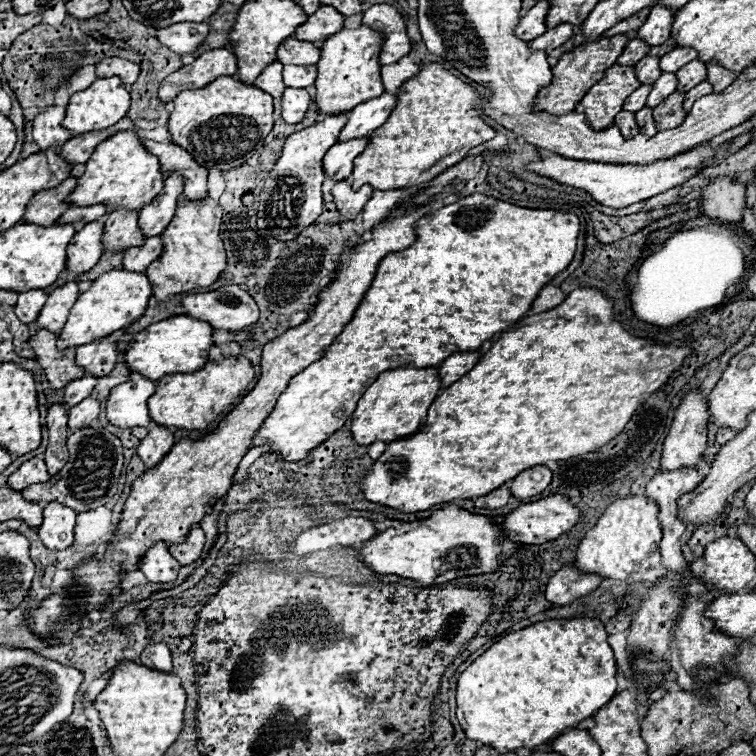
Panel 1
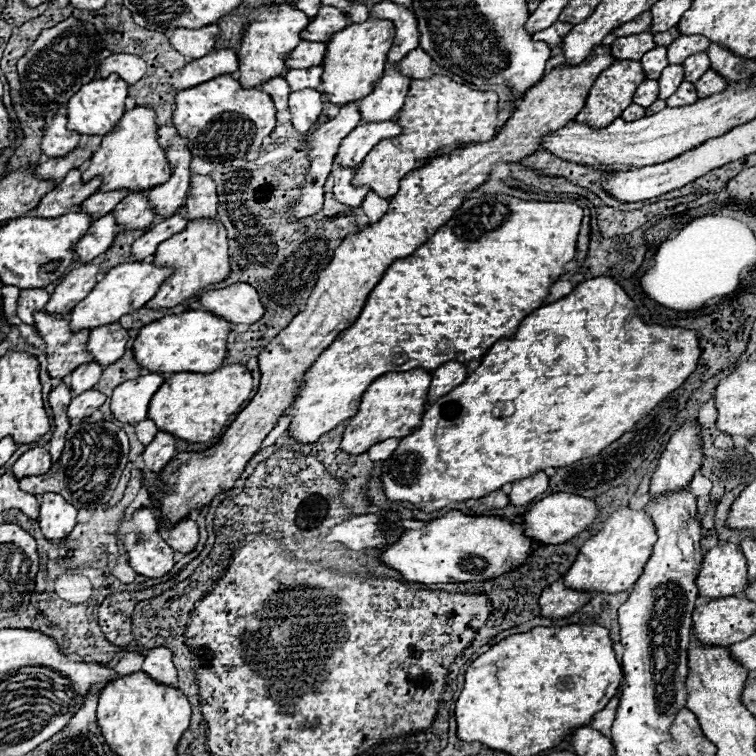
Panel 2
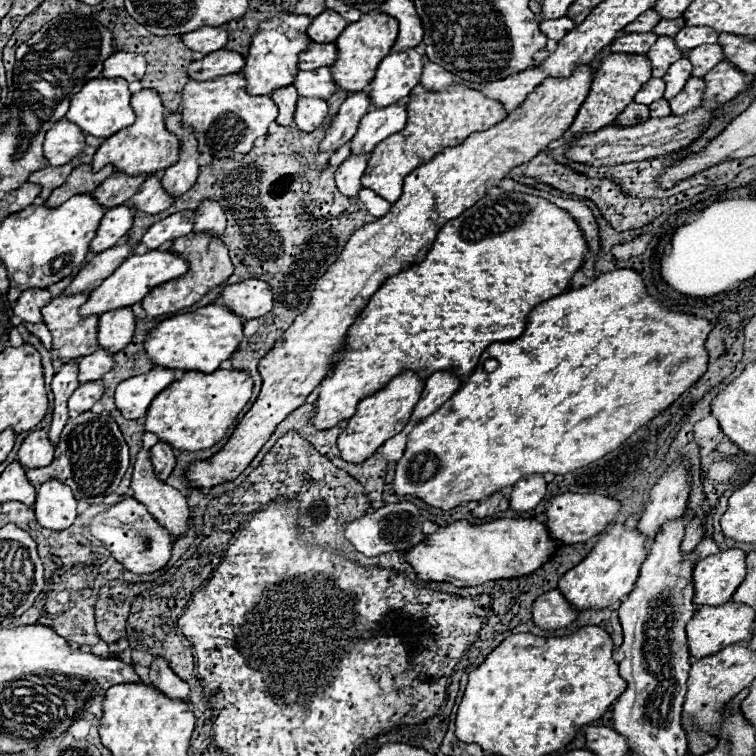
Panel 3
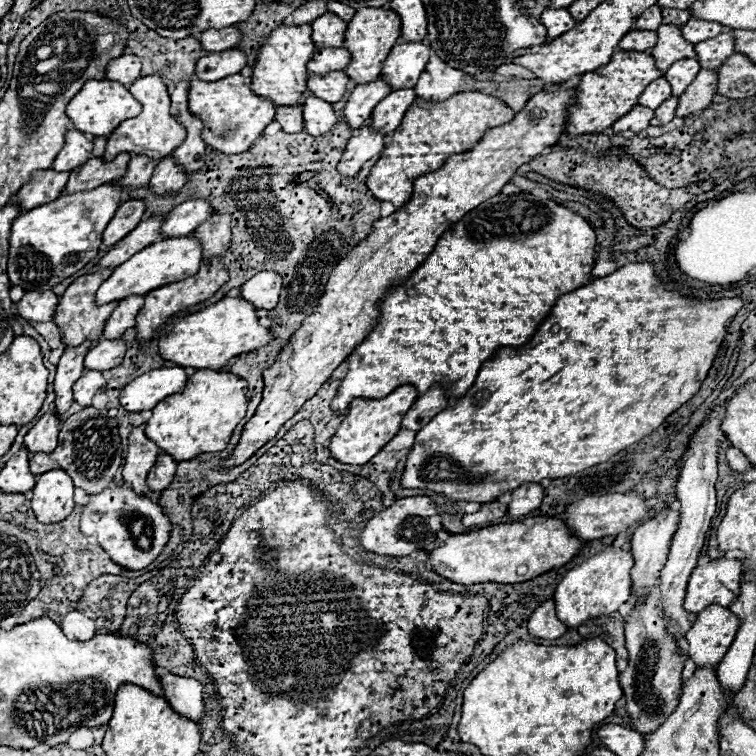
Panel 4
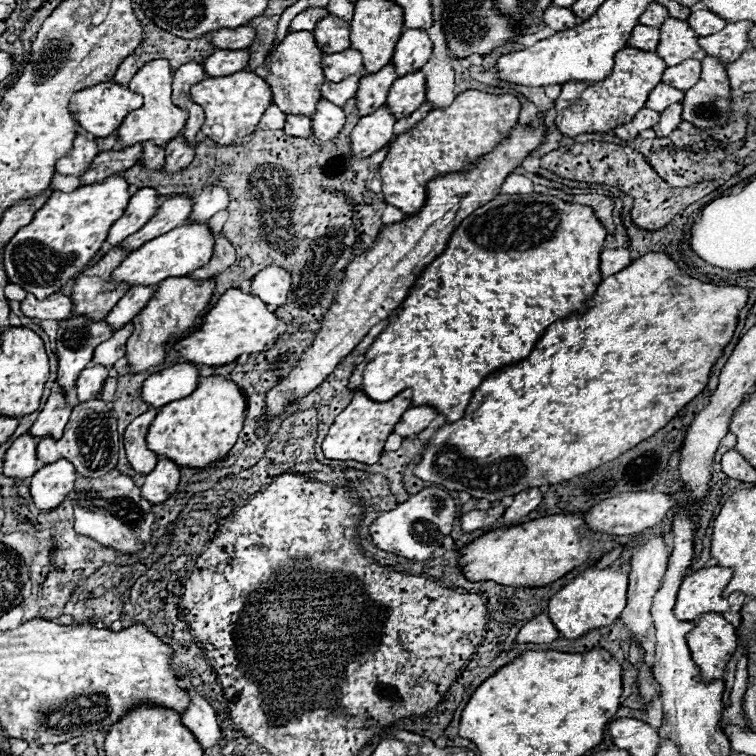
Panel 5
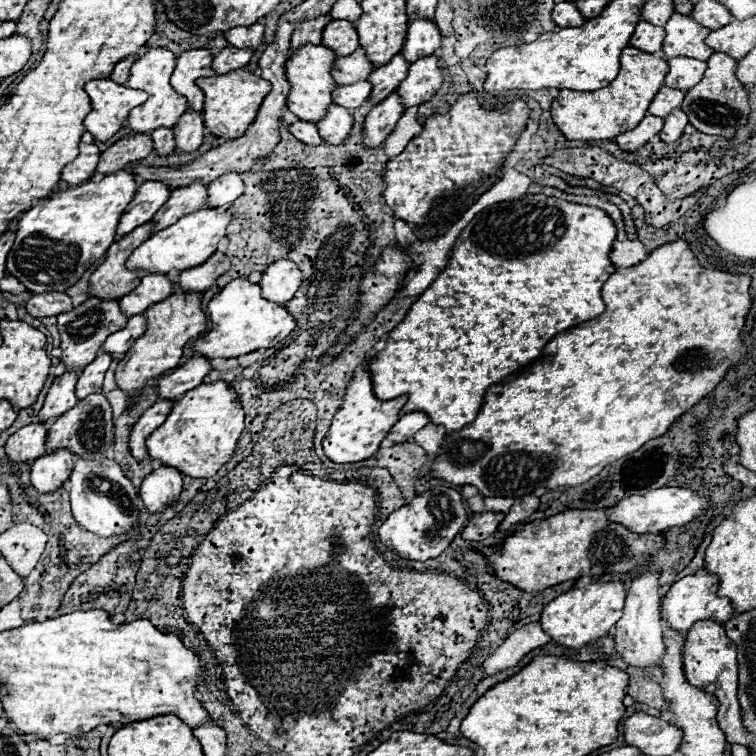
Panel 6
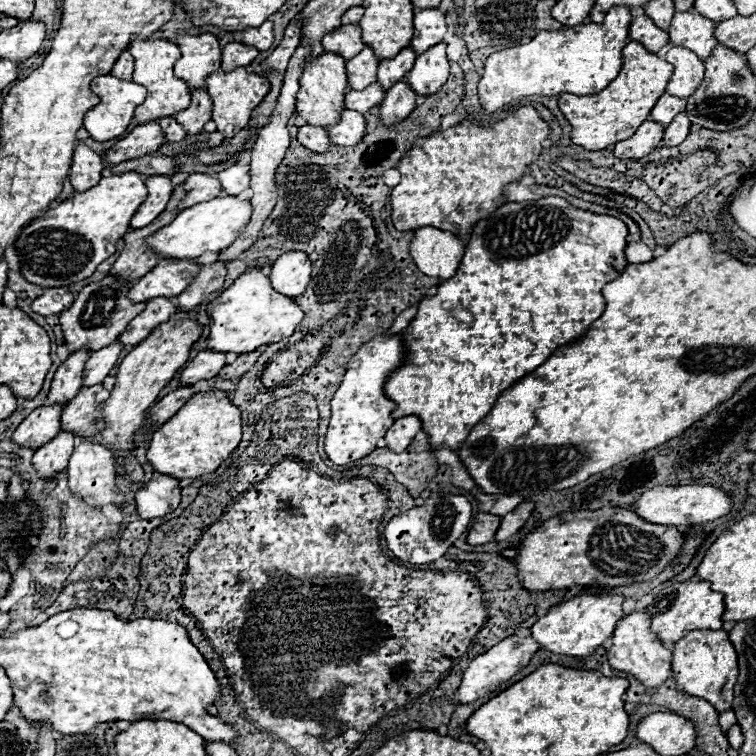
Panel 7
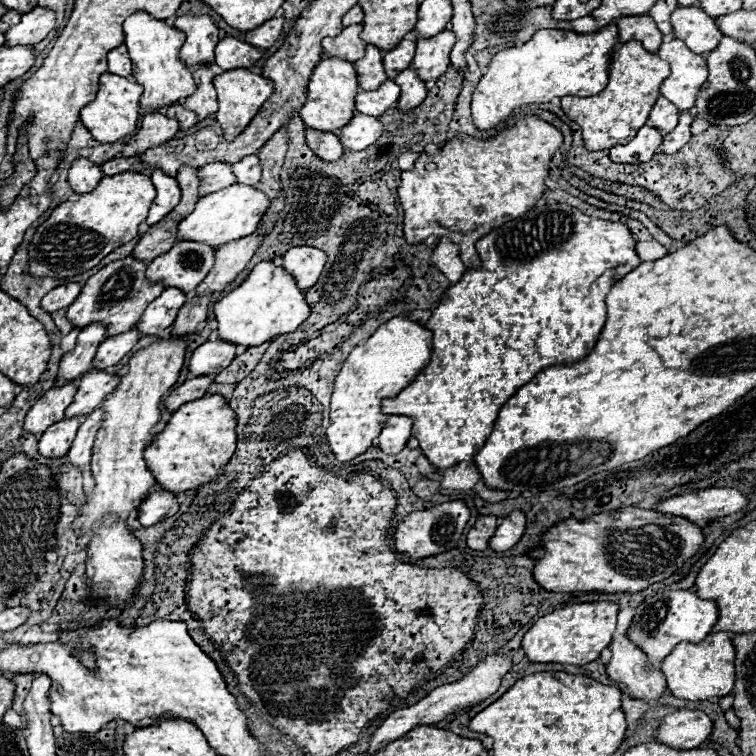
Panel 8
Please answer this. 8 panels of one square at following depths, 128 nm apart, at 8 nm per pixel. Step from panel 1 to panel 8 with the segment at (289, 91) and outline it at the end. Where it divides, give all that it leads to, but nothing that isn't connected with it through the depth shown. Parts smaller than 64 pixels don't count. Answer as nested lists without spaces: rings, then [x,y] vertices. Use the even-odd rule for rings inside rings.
[[[354,114],[354,118],[338,130],[340,142],[346,150],[364,150],[382,134],[382,124],[378,118]]]

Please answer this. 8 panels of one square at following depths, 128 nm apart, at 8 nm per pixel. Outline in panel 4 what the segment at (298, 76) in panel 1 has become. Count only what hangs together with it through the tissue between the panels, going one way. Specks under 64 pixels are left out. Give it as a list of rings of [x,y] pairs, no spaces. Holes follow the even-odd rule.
[[[328,72],[326,76],[314,76],[314,74],[308,74],[308,80],[306,80],[306,86],[308,86],[308,92],[320,100],[326,100],[326,102],[338,102],[340,96],[350,88],[350,78],[344,74],[344,72]]]

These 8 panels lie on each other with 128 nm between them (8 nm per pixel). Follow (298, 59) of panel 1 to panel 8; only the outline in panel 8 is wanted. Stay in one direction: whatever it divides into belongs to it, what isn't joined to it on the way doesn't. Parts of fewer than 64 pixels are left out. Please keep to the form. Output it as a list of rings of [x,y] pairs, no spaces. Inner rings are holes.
[[[368,44],[364,58],[354,62],[358,84],[362,90],[376,90],[382,82],[386,82],[386,72],[382,68],[382,52]]]

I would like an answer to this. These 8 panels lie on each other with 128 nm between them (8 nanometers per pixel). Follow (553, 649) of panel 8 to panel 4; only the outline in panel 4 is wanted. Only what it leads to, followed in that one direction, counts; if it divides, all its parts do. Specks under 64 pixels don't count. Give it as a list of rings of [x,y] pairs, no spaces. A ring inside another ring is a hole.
[[[606,546],[580,566],[572,568],[562,582],[556,586],[554,592],[554,602],[556,602],[556,612],[562,622],[566,622],[570,628],[578,626],[580,622],[588,618],[596,618],[600,614],[612,614],[620,608],[630,598],[632,592],[632,580],[630,580],[630,570],[634,566],[634,558],[630,550],[624,548],[614,548]]]

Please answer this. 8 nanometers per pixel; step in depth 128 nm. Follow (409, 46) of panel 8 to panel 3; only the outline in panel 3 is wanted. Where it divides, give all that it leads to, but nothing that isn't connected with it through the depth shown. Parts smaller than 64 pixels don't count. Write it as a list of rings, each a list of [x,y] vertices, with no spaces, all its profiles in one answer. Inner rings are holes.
[[[366,90],[352,94],[344,100],[344,104],[340,106],[340,112],[332,120],[330,128],[326,130],[326,136],[320,142],[320,152],[316,156],[316,164],[320,168],[326,168],[330,156],[354,136],[358,122],[362,116],[366,116],[368,108],[370,108],[370,98]]]

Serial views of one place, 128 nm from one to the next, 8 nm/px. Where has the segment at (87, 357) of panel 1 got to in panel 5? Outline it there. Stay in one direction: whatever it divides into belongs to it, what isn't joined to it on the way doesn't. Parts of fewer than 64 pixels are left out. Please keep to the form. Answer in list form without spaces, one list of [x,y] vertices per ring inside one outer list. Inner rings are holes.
[[[132,286],[128,294],[112,308],[112,312],[106,316],[106,322],[110,324],[110,330],[122,328],[126,322],[132,322],[132,318],[148,304],[148,300],[154,296],[154,286]]]

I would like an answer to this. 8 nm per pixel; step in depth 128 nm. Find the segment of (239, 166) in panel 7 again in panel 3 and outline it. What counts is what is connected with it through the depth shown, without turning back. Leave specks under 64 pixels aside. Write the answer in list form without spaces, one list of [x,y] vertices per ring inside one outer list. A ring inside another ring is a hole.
[[[182,210],[176,212],[160,222],[156,222],[154,226],[148,228],[148,232],[142,236],[142,246],[146,250],[154,250],[160,248],[166,240],[174,240],[178,236],[190,234],[194,226],[194,210]]]

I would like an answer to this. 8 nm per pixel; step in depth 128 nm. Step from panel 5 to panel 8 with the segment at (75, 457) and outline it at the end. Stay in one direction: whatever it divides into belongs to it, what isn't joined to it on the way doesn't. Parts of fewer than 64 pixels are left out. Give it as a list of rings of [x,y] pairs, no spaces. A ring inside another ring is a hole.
[[[98,370],[86,372],[80,378],[74,402],[66,408],[66,418],[76,418],[76,416],[86,418],[106,398],[106,394],[114,392],[114,388],[118,386],[118,380],[120,376],[116,374],[98,372]]]

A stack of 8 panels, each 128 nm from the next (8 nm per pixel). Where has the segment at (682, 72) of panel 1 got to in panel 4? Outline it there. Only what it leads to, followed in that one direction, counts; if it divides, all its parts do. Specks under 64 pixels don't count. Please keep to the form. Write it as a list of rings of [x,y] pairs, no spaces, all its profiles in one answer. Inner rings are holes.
[[[720,34],[716,38],[704,40],[702,44],[694,46],[696,60],[706,70],[716,70],[722,66],[722,62],[734,54],[734,38],[732,34]]]

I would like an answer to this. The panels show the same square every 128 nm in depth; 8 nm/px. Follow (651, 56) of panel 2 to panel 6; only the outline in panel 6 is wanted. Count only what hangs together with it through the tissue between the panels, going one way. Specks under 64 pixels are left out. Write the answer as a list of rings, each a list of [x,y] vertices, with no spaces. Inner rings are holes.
[[[674,12],[664,28],[666,28],[666,38],[664,38],[662,50],[664,50],[666,60],[688,56],[688,58],[706,62],[710,54],[714,52],[712,48],[704,44],[704,38],[710,34],[710,30],[702,28],[690,16],[682,16]]]

